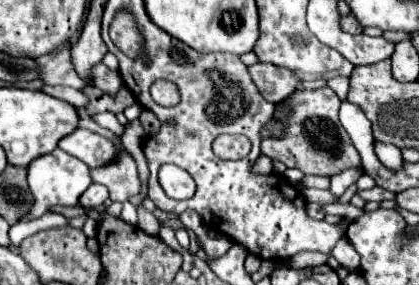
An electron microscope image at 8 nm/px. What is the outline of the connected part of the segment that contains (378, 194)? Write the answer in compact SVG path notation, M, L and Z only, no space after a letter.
M373 187L373 189L369 189L369 191L361 191L359 193L365 201L383 201L383 199L395 199L395 193L391 193L391 191L385 191L385 189L381 189L381 187Z

